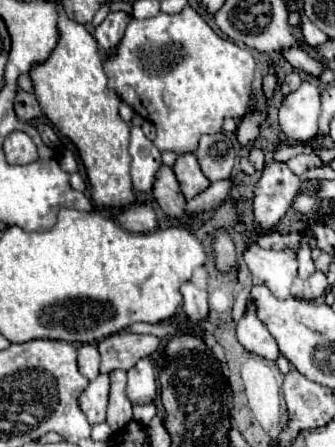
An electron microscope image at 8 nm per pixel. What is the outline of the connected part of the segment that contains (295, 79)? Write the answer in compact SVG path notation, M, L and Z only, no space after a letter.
M293 71L293 73L285 75L285 79L283 79L283 83L281 83L281 93L283 93L283 95L289 95L289 93L295 91L299 85L301 85L301 77L299 77L297 71Z

